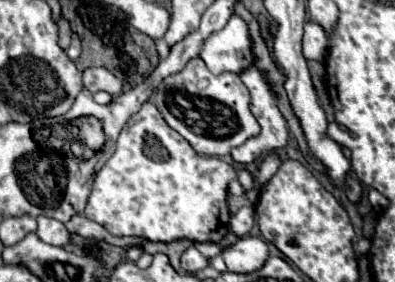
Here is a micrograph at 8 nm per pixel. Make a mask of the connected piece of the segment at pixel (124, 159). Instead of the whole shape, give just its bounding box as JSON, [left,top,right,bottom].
[84,103,236,243]

